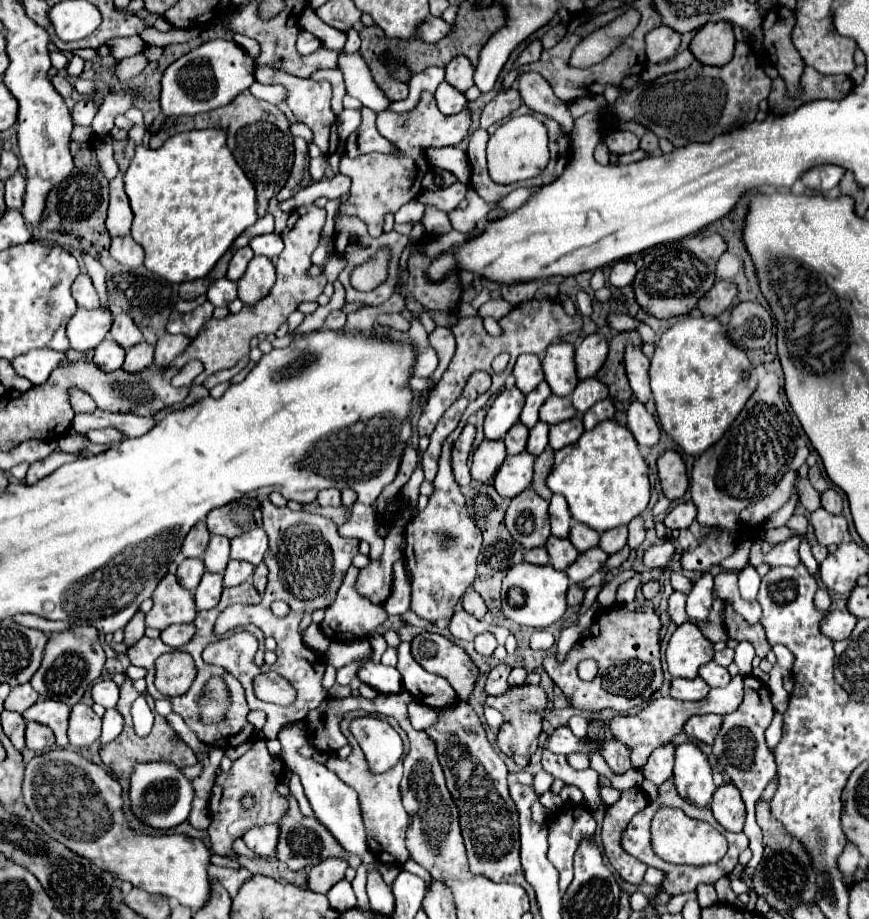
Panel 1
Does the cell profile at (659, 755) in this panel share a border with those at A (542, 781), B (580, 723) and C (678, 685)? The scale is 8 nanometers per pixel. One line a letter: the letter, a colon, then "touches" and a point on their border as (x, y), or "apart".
A: apart
B: apart
C: apart

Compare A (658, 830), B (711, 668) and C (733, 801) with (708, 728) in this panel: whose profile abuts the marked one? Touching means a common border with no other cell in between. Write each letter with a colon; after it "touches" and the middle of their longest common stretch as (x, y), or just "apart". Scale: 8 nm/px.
A: apart
B: apart
C: apart

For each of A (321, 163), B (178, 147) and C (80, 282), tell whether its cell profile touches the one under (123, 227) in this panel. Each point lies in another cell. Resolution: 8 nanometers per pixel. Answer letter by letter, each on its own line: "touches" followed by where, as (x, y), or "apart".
A: apart
B: touches (129, 203)
C: apart

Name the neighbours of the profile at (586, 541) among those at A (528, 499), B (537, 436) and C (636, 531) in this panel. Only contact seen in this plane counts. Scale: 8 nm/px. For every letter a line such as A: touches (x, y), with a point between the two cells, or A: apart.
A: apart
B: apart
C: apart

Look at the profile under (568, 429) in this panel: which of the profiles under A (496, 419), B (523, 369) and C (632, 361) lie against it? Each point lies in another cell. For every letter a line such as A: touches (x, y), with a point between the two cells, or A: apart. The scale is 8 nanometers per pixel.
A: apart
B: apart
C: apart

